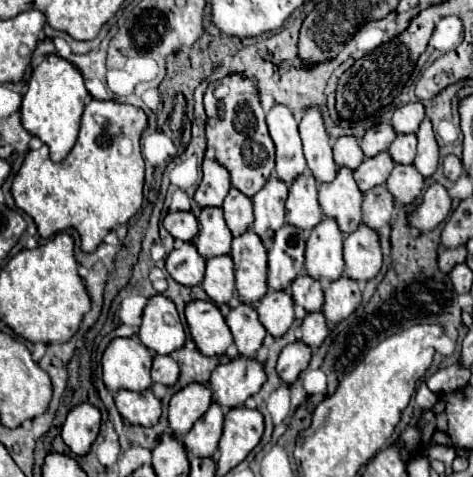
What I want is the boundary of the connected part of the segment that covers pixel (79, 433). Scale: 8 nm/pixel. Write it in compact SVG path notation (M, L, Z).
M91 403L75 405L61 429L63 441L69 445L71 453L85 455L91 443L97 439L101 427L101 411Z

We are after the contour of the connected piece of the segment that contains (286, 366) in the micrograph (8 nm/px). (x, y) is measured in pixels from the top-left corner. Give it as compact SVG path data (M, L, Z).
M303 341L289 343L281 351L281 357L277 363L277 373L285 383L291 385L299 377L299 373L309 367L309 361L311 361L311 349Z

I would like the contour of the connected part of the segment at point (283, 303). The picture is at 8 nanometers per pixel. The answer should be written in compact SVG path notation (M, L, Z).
M269 289L263 295L263 299L257 301L257 311L259 311L259 319L261 319L263 327L273 337L281 337L295 319L293 297L283 289L279 289L279 291Z

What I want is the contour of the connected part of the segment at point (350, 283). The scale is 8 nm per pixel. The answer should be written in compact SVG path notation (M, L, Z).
M341 275L339 279L331 281L325 287L325 303L323 303L323 313L329 325L333 327L345 317L349 317L359 307L361 299L363 299L363 293L355 279Z

